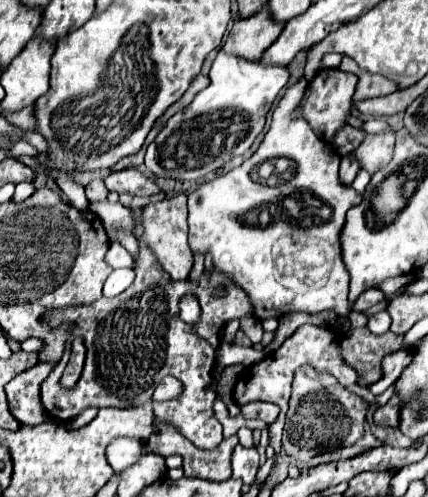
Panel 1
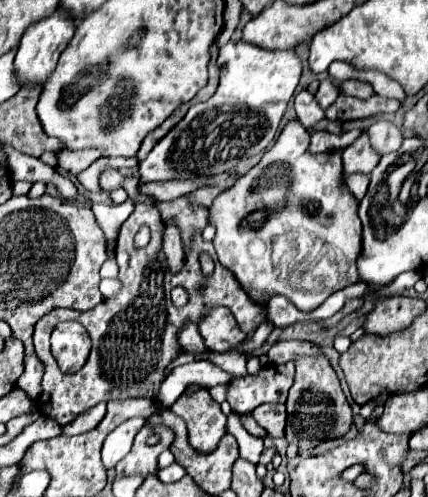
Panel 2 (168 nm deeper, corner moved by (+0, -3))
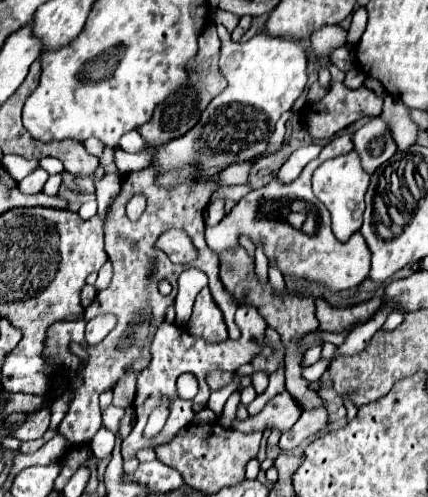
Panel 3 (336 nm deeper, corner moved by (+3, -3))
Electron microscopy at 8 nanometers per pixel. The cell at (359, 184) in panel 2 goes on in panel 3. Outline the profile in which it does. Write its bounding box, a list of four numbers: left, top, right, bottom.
[313,151,369,243]

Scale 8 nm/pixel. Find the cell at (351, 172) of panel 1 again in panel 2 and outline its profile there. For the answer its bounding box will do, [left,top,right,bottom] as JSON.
[342,133,380,173]

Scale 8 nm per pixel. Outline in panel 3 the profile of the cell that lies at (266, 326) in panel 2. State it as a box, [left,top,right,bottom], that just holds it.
[123,305,267,459]

